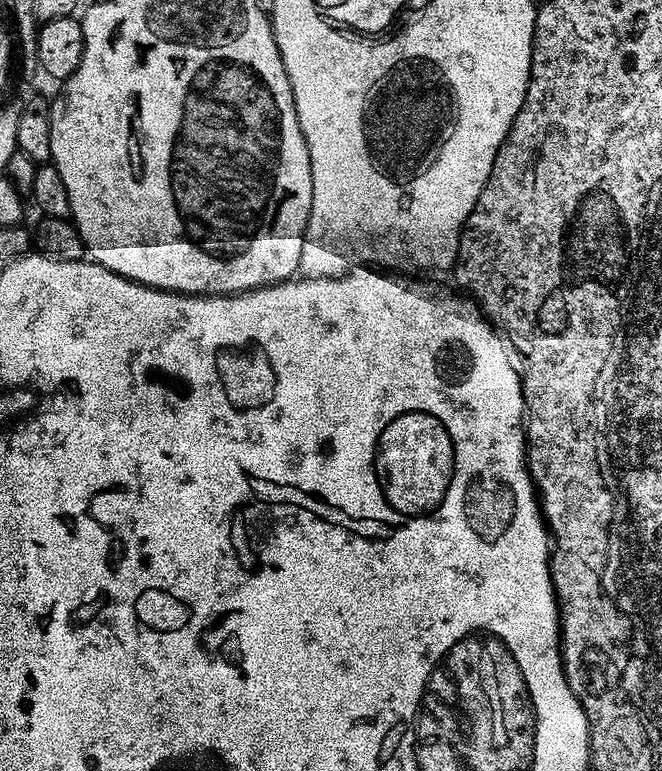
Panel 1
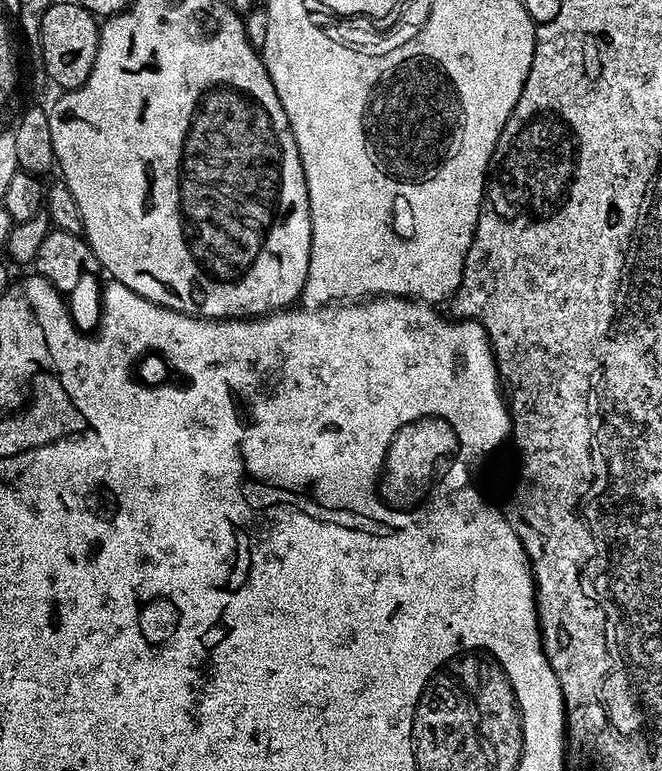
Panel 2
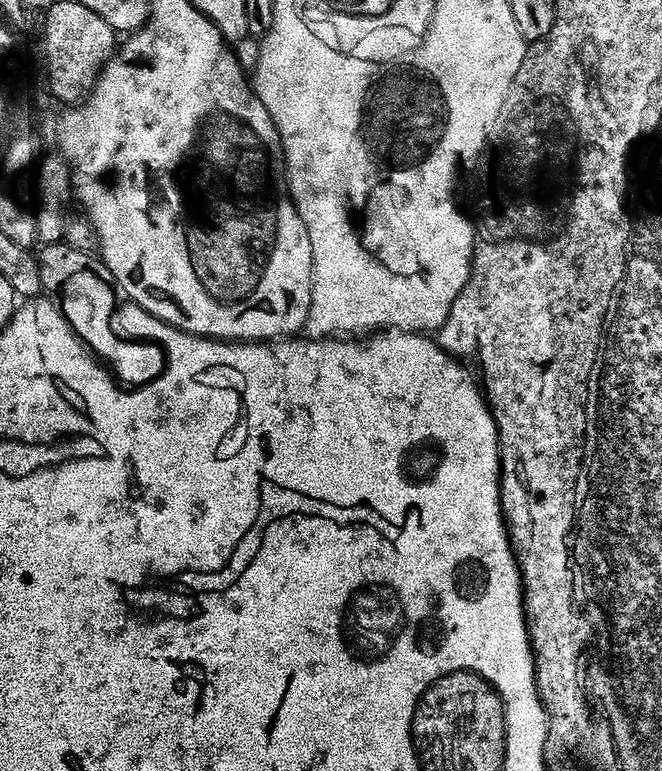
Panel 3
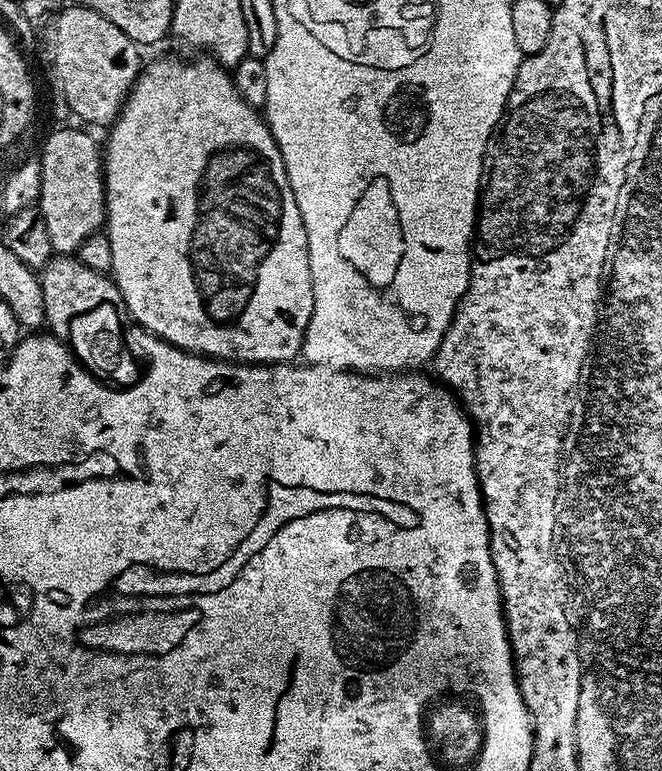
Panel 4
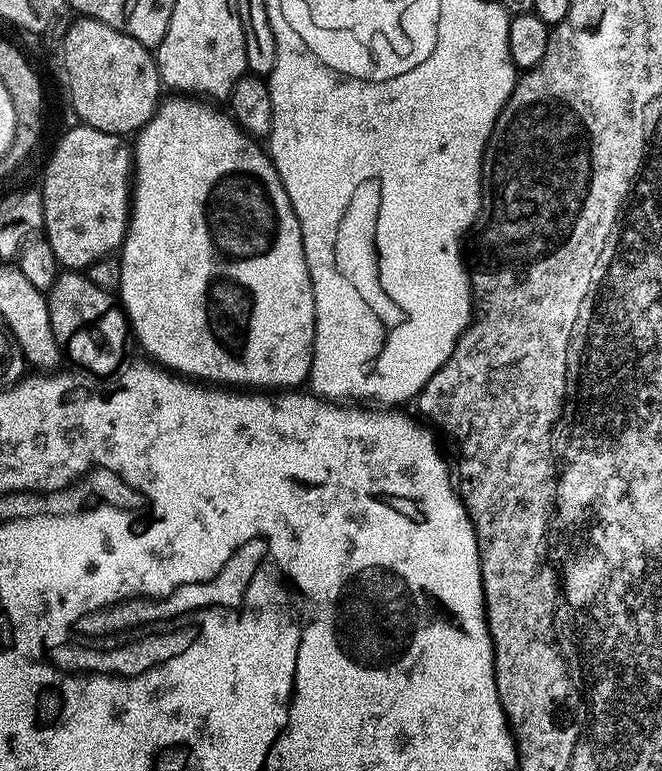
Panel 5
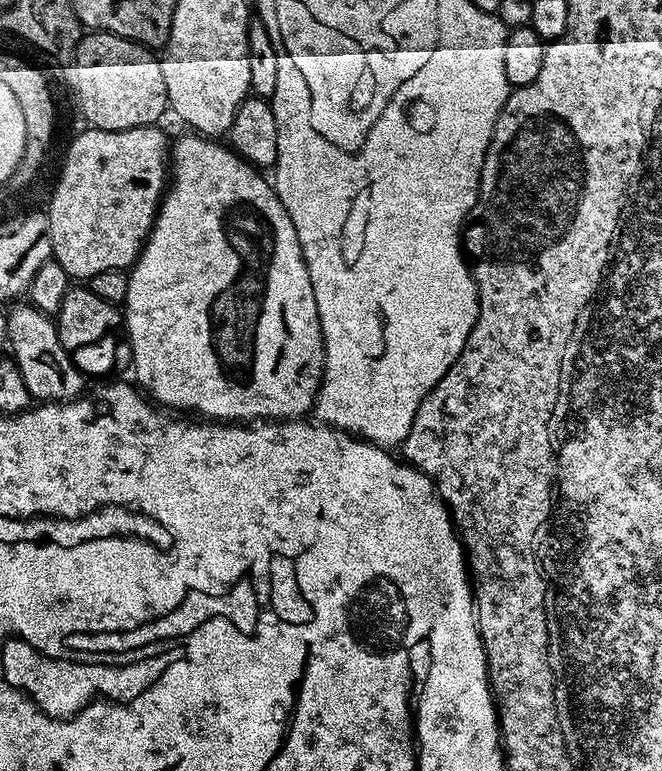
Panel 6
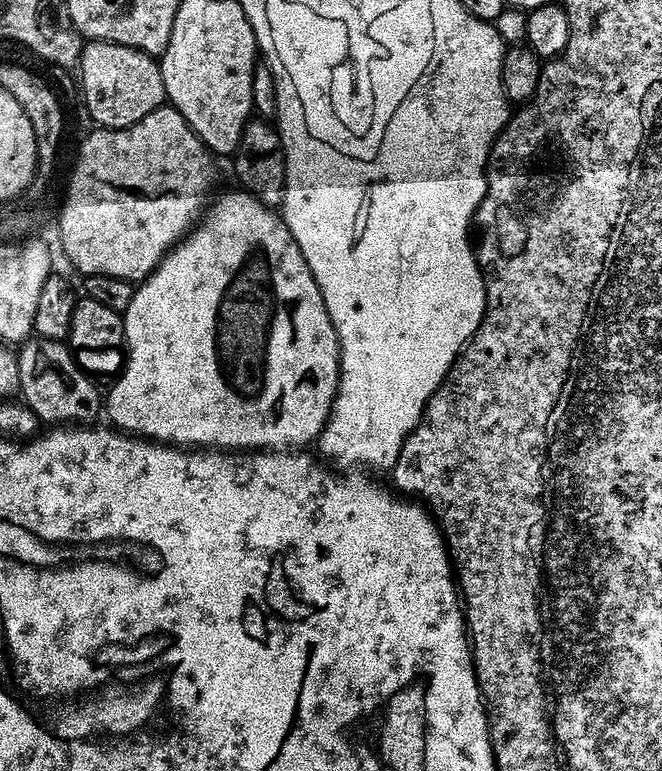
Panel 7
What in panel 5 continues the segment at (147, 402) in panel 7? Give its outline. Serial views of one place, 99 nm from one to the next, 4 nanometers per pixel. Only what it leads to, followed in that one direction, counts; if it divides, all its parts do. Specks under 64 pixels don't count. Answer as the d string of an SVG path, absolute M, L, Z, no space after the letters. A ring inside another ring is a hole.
M176 94L173 100L165 99L156 113L134 136L132 163L134 179L130 184L130 215L128 233L118 249L122 270L122 282L118 300L130 321L131 331L140 339L140 344L149 352L155 363L185 378L197 382L211 382L216 386L243 386L248 390L296 390L312 375L312 355L316 337L316 303L310 270L306 266L306 254L302 246L302 230L298 218L290 206L290 198L282 186L271 156L255 139L233 120L223 107L200 98Z

